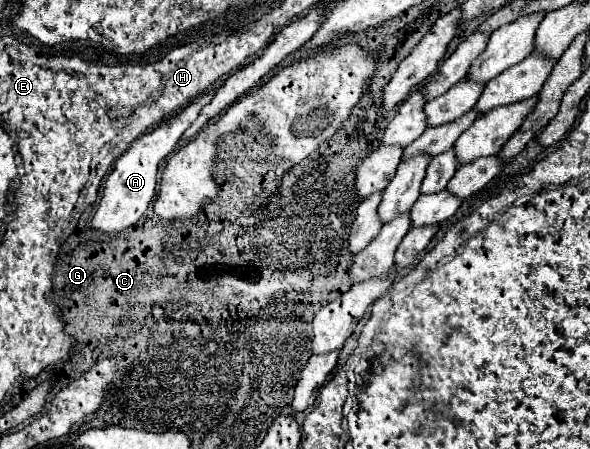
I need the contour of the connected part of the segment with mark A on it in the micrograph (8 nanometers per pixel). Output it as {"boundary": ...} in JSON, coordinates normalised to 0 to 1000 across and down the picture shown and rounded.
{"boundary":[[[346,207],[339,212],[329,229],[322,229],[305,256],[288,261],[281,269],[275,269],[275,278],[268,278],[261,292],[234,305],[220,332],[197,359],[193,381],[186,385],[180,412],[176,412],[176,434],[166,452],[166,465],[153,492],[153,506],[159,514],[173,514],[173,519],[200,519],[207,510],[224,506],[251,465],[251,457],[258,452],[261,434],[264,434],[264,385],[268,385],[268,367],[271,359],[292,341],[292,332],[298,327],[298,318],[305,314],[308,296],[325,278],[325,269],[336,261],[339,243],[359,220],[363,207]]]}

